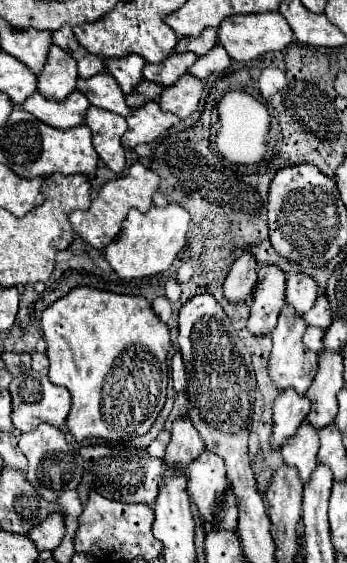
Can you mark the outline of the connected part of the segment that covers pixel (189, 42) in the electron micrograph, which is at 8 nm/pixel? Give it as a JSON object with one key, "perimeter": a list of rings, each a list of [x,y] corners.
{"perimeter":[[[205,28],[197,38],[179,38],[175,52],[193,52],[197,56],[207,54],[213,46],[217,44],[217,30],[215,28]]]}

